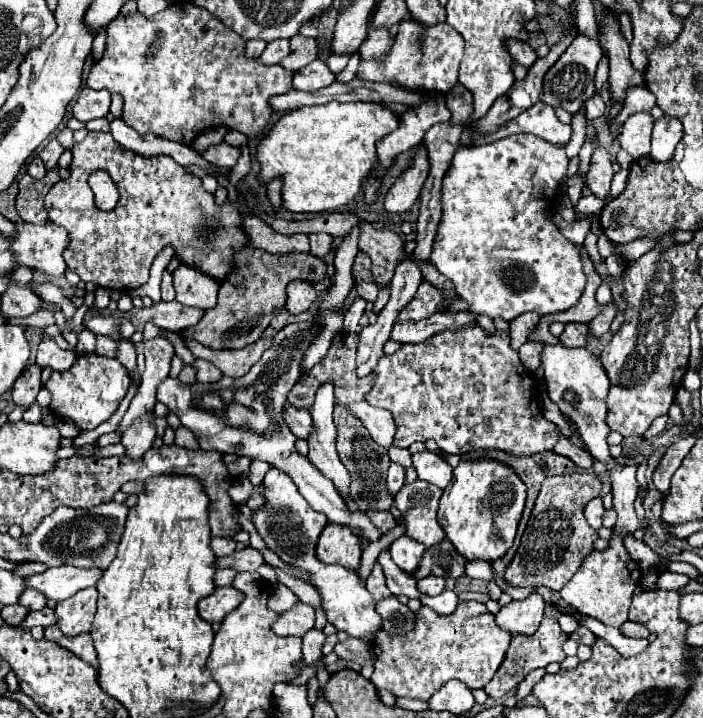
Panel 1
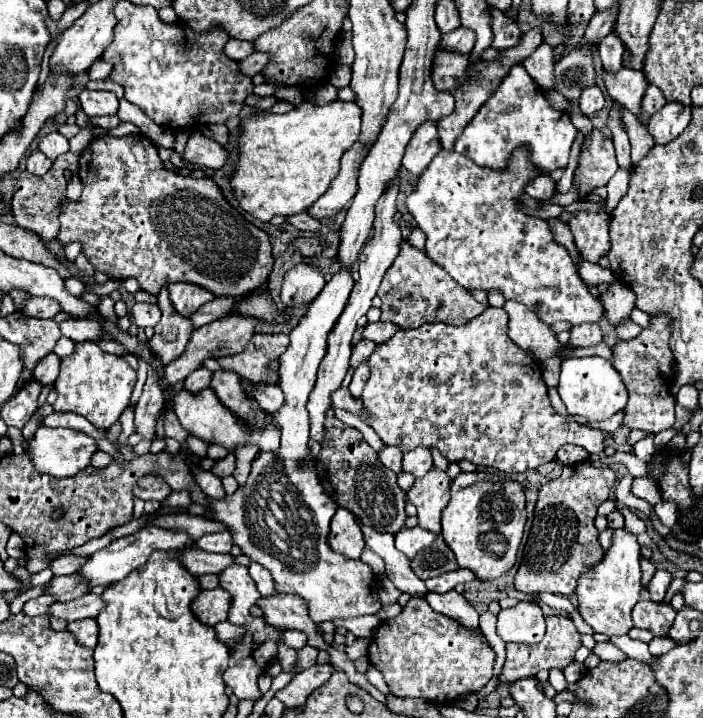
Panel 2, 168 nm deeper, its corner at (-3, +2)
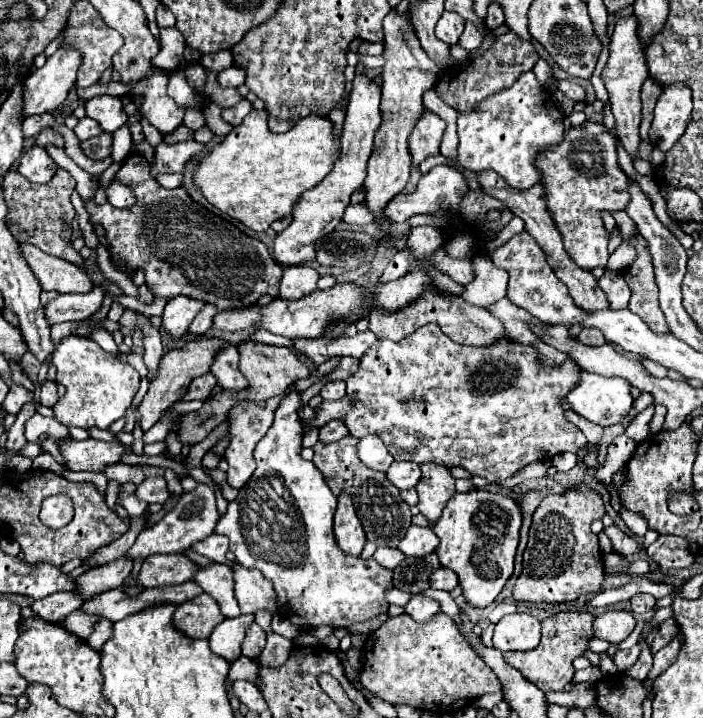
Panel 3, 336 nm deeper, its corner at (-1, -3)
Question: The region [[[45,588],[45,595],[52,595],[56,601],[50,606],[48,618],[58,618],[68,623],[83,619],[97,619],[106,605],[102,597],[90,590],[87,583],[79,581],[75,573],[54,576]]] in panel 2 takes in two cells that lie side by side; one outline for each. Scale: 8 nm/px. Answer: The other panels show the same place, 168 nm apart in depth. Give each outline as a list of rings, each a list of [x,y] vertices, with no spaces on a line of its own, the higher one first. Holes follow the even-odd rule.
[[[75,573],[67,576],[54,576],[45,588],[45,595],[52,595],[58,602],[68,602],[88,594],[90,586],[79,581]]]
[[[90,591],[84,594],[81,598],[68,602],[55,601],[54,605],[50,606],[48,618],[58,618],[68,623],[83,619],[97,619],[100,610],[106,603],[103,603],[102,597]]]

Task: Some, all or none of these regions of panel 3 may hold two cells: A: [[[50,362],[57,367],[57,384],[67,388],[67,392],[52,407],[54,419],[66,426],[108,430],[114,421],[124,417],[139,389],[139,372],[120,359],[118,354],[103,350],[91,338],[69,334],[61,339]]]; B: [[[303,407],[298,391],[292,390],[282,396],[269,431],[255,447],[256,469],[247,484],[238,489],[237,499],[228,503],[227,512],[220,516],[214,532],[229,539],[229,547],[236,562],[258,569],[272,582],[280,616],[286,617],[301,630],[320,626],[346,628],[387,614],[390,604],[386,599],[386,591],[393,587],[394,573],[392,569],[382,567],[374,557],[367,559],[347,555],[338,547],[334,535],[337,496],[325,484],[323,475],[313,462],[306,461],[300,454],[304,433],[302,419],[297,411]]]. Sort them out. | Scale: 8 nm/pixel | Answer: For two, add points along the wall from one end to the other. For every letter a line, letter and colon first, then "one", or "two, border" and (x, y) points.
A: one
B: one

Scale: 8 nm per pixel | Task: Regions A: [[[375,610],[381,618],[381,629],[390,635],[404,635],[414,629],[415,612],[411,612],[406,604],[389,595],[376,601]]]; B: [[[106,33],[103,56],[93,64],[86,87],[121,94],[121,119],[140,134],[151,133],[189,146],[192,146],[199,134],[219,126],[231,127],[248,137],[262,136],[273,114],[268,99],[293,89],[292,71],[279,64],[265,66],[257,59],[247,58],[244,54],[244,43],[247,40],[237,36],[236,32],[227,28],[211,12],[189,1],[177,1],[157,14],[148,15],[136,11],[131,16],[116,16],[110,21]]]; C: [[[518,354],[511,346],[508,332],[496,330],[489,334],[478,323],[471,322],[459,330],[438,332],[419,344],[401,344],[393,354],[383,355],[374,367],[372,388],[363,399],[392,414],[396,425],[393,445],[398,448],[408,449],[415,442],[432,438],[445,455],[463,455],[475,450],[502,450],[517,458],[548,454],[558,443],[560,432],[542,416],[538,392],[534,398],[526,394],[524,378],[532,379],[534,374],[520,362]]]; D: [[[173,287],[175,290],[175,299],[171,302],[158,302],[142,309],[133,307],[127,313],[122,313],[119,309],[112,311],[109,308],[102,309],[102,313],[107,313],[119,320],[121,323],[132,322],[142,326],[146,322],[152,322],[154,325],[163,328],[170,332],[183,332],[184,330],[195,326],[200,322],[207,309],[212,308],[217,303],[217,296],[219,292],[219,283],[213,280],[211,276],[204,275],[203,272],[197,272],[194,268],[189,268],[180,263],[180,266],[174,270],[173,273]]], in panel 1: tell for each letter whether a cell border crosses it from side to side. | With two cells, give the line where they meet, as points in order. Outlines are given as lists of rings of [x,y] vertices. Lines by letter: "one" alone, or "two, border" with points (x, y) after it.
A: one
B: one
C: one
D: two, border (175, 299), (184, 305), (200, 307), (204, 311)

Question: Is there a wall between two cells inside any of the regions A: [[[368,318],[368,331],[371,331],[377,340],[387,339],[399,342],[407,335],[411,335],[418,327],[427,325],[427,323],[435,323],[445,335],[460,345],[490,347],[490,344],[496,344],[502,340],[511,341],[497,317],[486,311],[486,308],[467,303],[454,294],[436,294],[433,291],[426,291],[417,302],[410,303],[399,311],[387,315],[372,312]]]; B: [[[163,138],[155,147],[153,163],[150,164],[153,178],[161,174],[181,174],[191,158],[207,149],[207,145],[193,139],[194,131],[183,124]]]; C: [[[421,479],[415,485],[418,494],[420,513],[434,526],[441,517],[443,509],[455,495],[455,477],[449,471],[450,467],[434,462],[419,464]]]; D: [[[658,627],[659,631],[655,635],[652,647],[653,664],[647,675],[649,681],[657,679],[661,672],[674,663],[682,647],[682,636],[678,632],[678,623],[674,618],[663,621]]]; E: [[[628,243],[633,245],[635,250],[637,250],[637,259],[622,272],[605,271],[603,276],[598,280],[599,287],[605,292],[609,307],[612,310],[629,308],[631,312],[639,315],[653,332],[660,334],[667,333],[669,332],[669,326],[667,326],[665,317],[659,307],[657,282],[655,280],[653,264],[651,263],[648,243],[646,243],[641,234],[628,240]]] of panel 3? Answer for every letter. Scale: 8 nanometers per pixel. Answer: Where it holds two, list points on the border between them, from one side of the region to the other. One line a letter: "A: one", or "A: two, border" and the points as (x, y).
A: one
B: two, border (192, 139), (188, 138), (172, 143), (163, 140)
C: one
D: two, border (678, 634), (665, 645), (653, 654)
E: two, border (622, 272), (622, 277), (628, 284), (631, 294), (628, 300), (628, 307)

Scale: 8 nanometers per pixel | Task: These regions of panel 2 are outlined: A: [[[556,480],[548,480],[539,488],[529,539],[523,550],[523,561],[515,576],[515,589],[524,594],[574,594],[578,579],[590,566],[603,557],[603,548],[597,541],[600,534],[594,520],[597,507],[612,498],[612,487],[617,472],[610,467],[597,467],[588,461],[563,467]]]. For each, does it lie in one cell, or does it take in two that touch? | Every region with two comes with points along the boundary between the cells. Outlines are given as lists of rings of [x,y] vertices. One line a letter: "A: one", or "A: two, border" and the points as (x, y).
A: one

